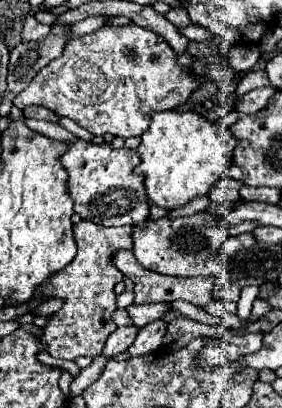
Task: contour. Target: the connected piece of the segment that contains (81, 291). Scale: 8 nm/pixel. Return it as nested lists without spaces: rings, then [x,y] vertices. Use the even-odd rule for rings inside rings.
[[[79,221],[75,225],[77,235],[77,257],[61,271],[53,273],[41,287],[37,287],[33,299],[41,297],[59,297],[63,299],[63,307],[47,321],[43,327],[41,343],[55,359],[75,361],[81,355],[101,355],[105,339],[117,329],[111,315],[117,309],[117,295],[113,287],[123,279],[121,271],[111,265],[113,251],[131,249],[131,233],[133,227],[103,227],[91,221]]]

